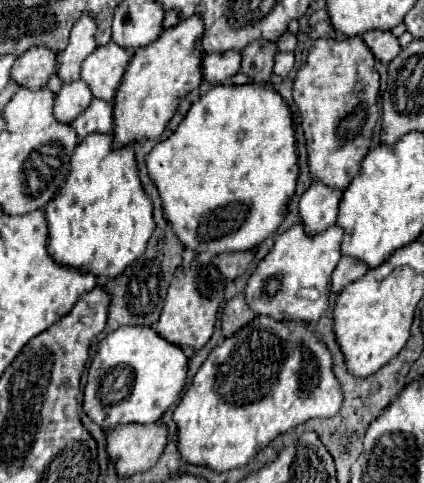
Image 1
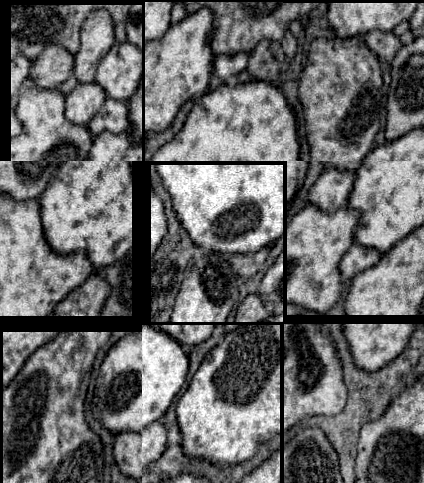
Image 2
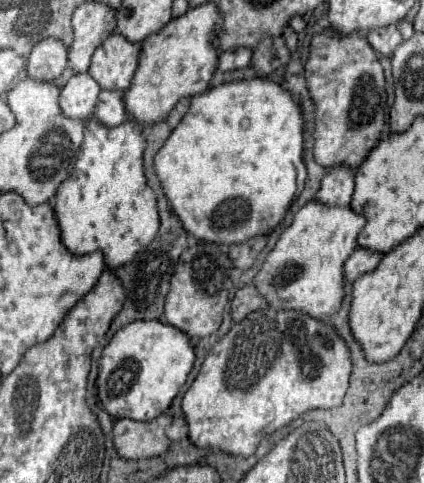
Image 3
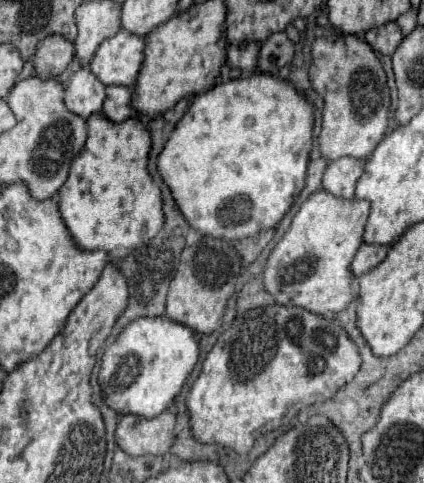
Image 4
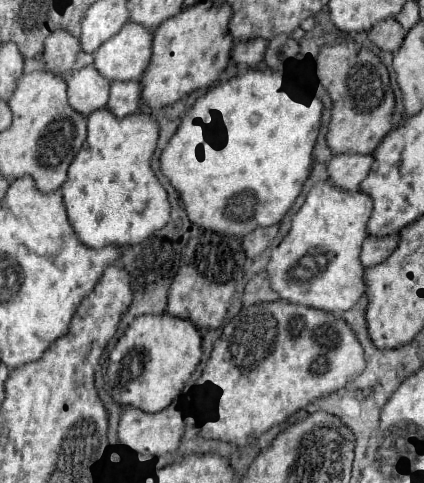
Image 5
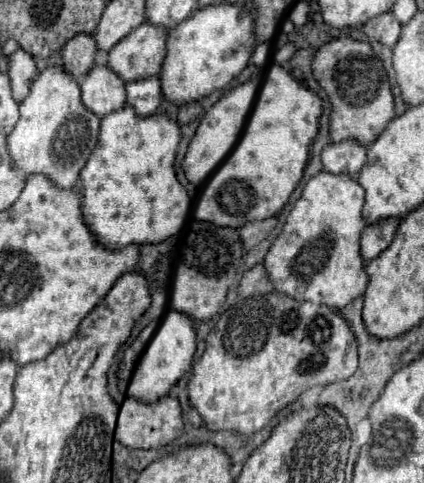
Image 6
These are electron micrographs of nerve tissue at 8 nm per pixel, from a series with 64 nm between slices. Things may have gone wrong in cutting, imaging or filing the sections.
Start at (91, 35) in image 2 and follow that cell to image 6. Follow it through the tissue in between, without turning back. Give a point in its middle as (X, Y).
(125, 13)

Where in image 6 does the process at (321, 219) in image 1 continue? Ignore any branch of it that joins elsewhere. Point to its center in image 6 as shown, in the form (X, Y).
(349, 157)

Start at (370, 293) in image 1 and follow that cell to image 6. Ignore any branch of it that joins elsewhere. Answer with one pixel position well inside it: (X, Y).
(404, 282)

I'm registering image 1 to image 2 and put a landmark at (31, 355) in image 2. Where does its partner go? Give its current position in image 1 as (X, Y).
(28, 345)

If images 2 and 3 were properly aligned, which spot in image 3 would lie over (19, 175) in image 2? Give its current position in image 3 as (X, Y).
(29, 181)

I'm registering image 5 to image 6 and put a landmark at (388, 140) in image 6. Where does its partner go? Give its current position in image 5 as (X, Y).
(396, 143)

